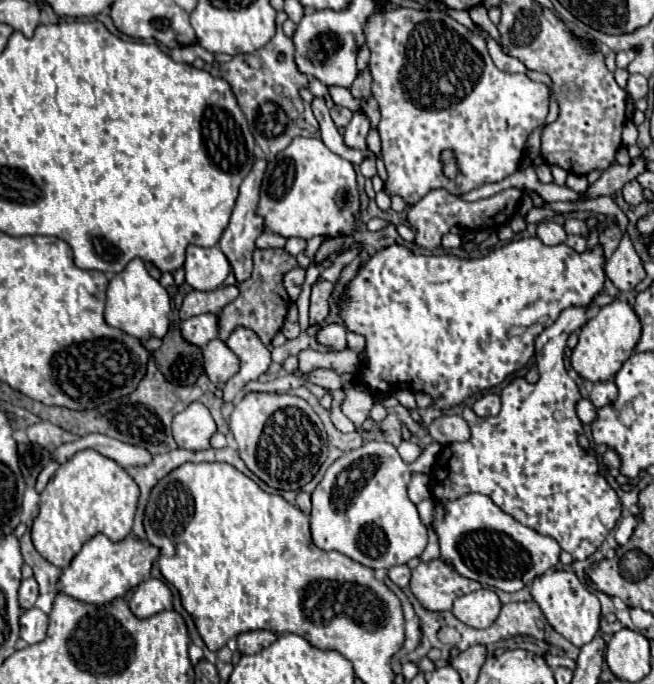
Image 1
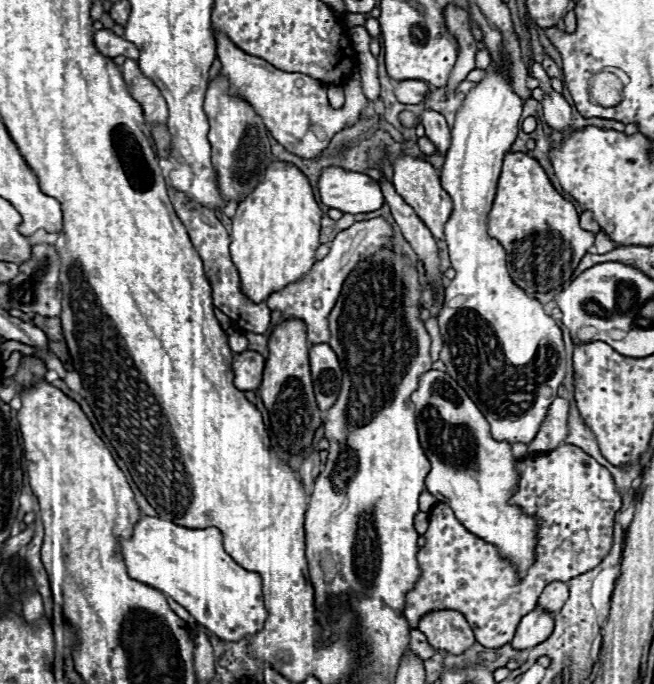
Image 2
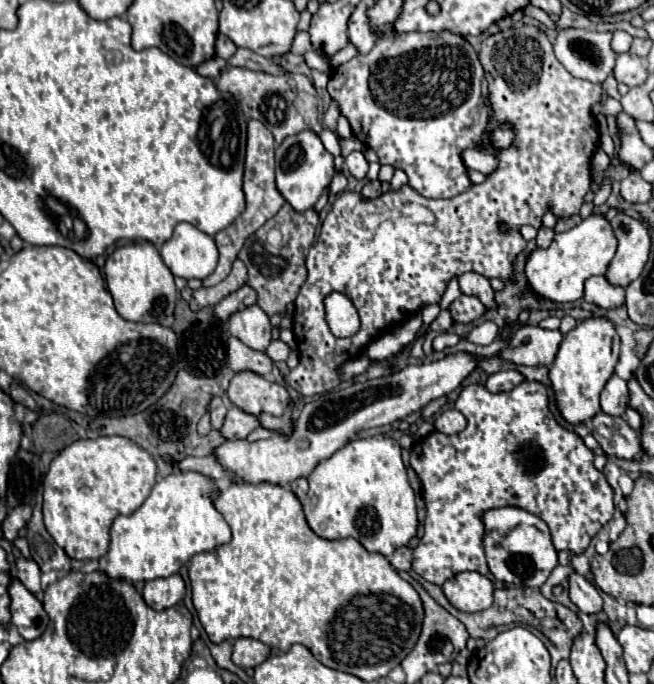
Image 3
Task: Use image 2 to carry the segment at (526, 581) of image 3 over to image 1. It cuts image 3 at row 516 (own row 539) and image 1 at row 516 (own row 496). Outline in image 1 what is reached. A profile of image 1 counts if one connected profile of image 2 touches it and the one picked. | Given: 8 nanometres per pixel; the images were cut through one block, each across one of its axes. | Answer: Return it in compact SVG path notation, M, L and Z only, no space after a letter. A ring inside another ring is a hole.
M466 494L438 504L434 530L440 538L444 562L452 564L462 576L504 592L518 592L560 562L562 550L554 538L516 522L484 494Z

